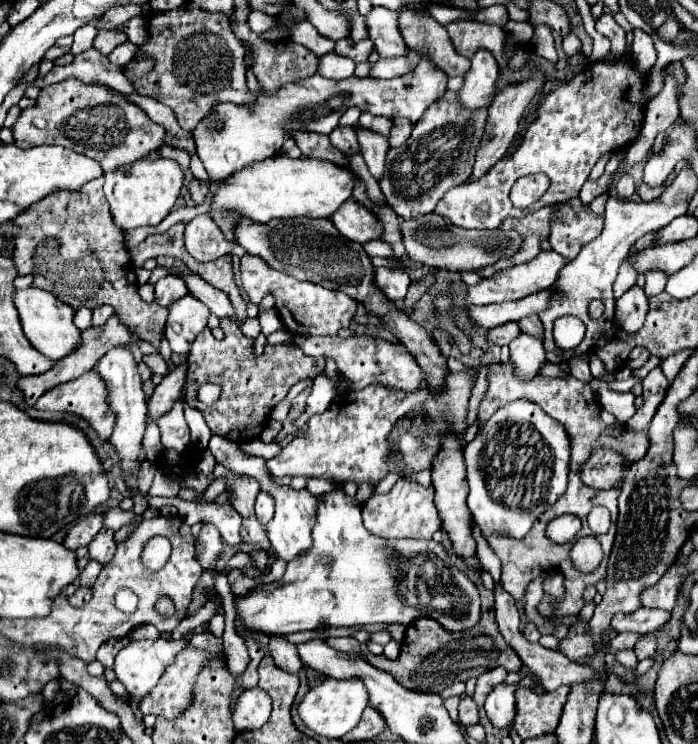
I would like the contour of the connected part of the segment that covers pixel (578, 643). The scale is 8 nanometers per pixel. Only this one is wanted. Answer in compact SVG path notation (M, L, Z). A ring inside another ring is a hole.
M569 634L565 640L559 642L559 652L563 652L565 656L569 656L575 662L583 662L585 656L589 656L593 652L593 646L589 642L591 638L587 638L585 634Z

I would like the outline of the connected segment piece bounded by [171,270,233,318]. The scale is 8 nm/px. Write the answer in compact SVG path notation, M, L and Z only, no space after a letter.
M171 270L173 274L177 274L179 278L185 280L187 288L189 288L189 294L195 294L195 298L201 298L201 302L217 316L217 318L223 318L223 316L233 316L233 306L227 298L225 292L213 288L211 284L207 284L203 278L195 276L195 274L187 274L187 272L177 272L177 270Z

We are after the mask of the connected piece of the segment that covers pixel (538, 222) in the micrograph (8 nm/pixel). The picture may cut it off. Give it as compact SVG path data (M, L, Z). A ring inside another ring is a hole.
M551 206L535 210L535 212L531 212L531 214L523 216L523 218L505 218L501 224L501 228L505 231L515 230L515 232L519 232L521 238L524 240L523 244L515 256L501 258L499 262L495 262L491 266L479 268L477 274L481 274L483 278L489 278L497 270L505 270L509 266L523 264L523 262L535 258L541 252L539 250L539 240L543 236L549 236L549 222L551 222L551 218L553 218L553 208Z

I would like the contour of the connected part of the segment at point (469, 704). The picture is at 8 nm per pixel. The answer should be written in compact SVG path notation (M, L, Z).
M463 698L459 704L459 722L463 726L479 724L479 708L475 706L473 698Z

